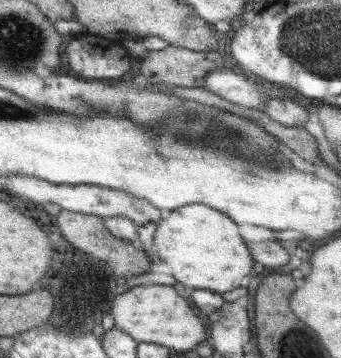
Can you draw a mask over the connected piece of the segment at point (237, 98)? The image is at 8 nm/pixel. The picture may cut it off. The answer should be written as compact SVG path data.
M219 68L205 76L205 88L209 92L213 92L233 104L260 110L264 102L269 100L273 94L269 96L265 92L259 91L259 86L255 85L259 83L260 79L239 76L239 74L231 72L229 68Z

